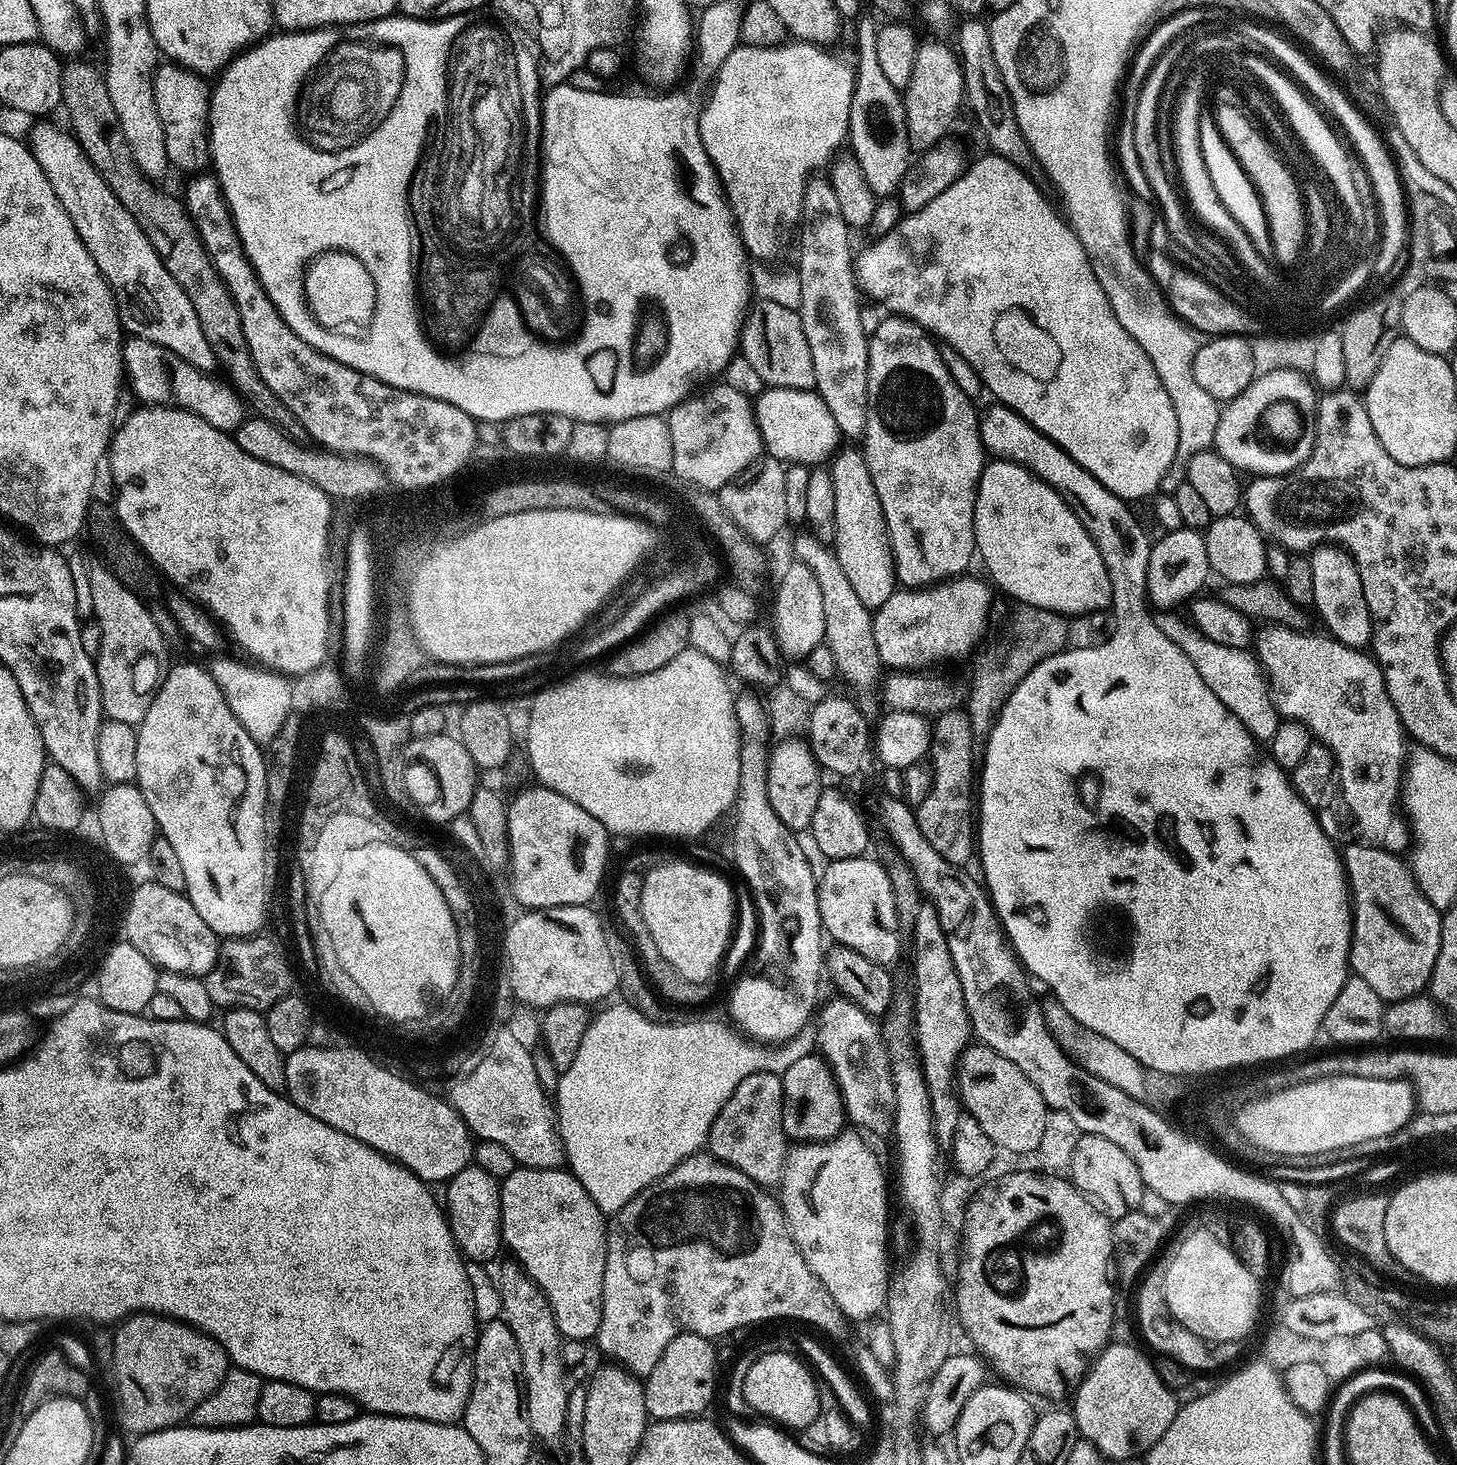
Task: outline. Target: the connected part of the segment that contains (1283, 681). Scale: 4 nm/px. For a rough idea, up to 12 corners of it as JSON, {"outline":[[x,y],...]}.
{"outline":[[1268,626],[1254,655],[1284,720],[1336,756],[1365,841],[1392,824],[1398,710],[1367,651]]}

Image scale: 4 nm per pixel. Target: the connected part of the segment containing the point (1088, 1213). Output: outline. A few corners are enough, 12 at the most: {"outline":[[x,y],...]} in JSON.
{"outline":[[997,1175],[954,1312],[987,1367],[1060,1402],[1108,1347],[1109,1217]]}

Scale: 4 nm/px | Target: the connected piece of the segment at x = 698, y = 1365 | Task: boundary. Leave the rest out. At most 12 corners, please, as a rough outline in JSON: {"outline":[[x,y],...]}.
{"outline":[[683,1332],[643,1381],[653,1421],[707,1413],[716,1348]]}

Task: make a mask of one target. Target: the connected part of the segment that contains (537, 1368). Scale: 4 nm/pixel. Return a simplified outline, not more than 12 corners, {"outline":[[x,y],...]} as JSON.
{"outline":[[512,1258],[500,1312],[522,1354],[537,1441],[565,1431],[570,1384],[544,1291]]}

